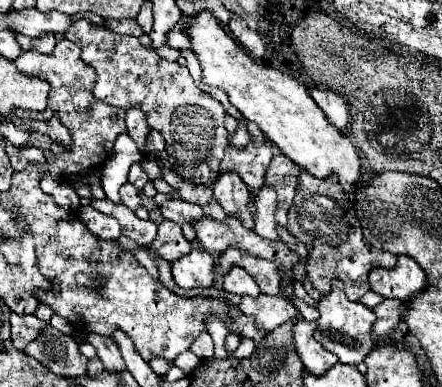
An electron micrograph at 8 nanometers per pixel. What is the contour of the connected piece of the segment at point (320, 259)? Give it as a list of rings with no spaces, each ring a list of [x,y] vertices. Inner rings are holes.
[[[309,172],[299,174],[299,184],[297,184],[297,194],[293,198],[293,204],[289,208],[289,222],[287,230],[291,236],[295,236],[299,242],[303,242],[309,250],[309,258],[305,264],[307,276],[311,278],[313,286],[321,294],[331,292],[331,280],[339,278],[345,284],[345,294],[349,300],[357,302],[367,290],[369,290],[369,272],[375,266],[383,268],[393,268],[395,266],[395,254],[389,254],[385,250],[373,248],[371,254],[371,244],[365,240],[359,220],[355,216],[353,204],[343,192],[341,184],[337,182],[335,176],[329,178],[315,178]]]

